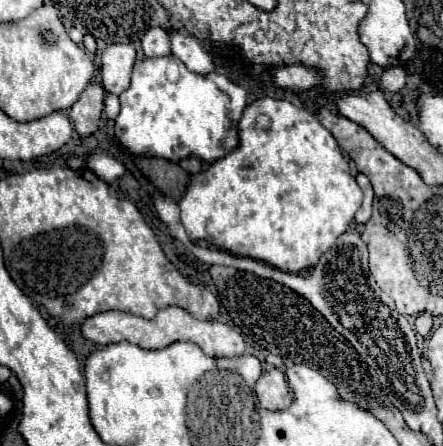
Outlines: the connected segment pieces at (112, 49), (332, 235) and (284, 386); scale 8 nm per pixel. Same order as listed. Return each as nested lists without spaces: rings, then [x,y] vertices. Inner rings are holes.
[[[110,44],[102,56],[102,86],[106,92],[120,96],[130,86],[130,72],[136,60],[134,44]]]
[[[258,98],[246,106],[242,114],[238,146],[224,158],[212,162],[206,172],[192,176],[180,200],[180,222],[192,242],[208,240],[230,254],[256,258],[284,272],[300,272],[316,266],[320,256],[336,244],[338,236],[350,228],[360,204],[362,190],[350,176],[348,160],[332,132],[328,132],[306,108],[286,100]],[[260,116],[270,118],[268,128],[258,126]]]
[[[270,368],[268,372],[264,372],[256,382],[254,390],[260,400],[260,406],[266,410],[284,410],[294,400],[294,394],[280,368]]]

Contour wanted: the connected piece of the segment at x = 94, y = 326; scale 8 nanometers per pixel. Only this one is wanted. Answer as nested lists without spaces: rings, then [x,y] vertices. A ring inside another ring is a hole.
[[[168,306],[168,308],[158,310],[152,320],[146,320],[142,316],[134,316],[134,314],[126,314],[120,310],[100,312],[100,314],[86,318],[80,324],[80,332],[86,340],[100,344],[100,346],[128,340],[140,348],[158,350],[158,348],[164,348],[176,340],[188,340],[188,342],[198,344],[204,350],[204,354],[210,358],[220,358],[220,356],[228,358],[228,356],[244,354],[244,334],[238,327],[222,324],[216,320],[196,320],[186,310],[182,310],[178,306]]]

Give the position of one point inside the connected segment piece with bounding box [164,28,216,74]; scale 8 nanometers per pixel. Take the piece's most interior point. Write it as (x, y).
(184, 46)

